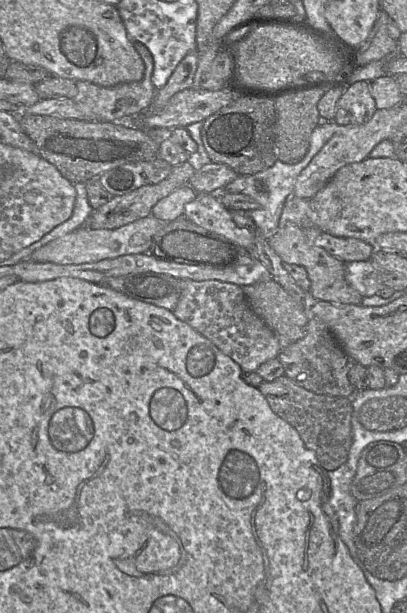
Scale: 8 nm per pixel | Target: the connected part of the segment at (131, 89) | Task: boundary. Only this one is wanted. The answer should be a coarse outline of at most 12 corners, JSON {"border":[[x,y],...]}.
{"border":[[141,42],[140,81],[103,87],[76,81],[75,103],[90,122],[124,122],[145,112],[156,89]]}

